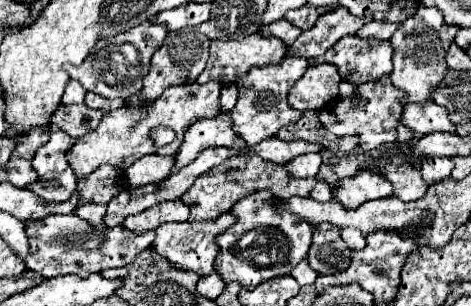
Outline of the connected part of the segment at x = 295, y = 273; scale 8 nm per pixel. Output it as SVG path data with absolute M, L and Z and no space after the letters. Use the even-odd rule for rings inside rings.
M301 260L301 262L291 270L291 276L293 276L301 286L305 286L305 284L315 284L315 278L317 278L319 274L309 266L307 260Z

